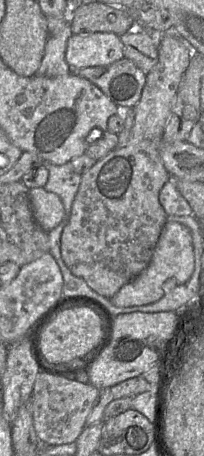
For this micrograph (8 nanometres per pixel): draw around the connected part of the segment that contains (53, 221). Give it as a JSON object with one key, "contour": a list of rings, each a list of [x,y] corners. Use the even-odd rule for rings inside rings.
{"contour":[[[44,187],[31,188],[29,199],[36,222],[46,232],[54,229],[63,220],[65,208],[57,194],[46,191]]]}

